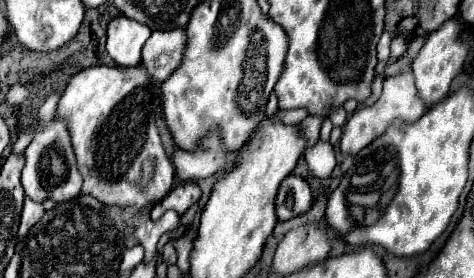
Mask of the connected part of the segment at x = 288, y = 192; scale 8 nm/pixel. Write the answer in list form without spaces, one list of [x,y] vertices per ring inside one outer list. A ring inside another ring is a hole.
[[[290,174],[278,188],[276,216],[280,222],[284,222],[306,214],[312,208],[312,204],[314,204],[314,198],[312,198],[310,186],[302,178]]]

